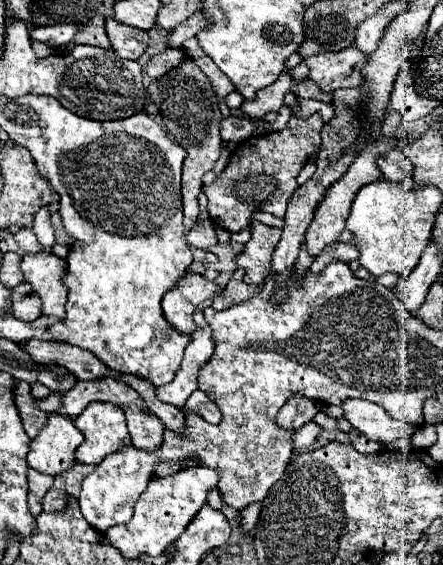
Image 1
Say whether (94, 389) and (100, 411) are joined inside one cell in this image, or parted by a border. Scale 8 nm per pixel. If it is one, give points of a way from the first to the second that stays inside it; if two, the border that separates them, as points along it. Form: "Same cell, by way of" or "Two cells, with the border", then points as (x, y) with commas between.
Two cells, with the border (73, 419), (93, 402), (118, 404), (125, 413), (126, 425), (128, 426), (132, 443)

